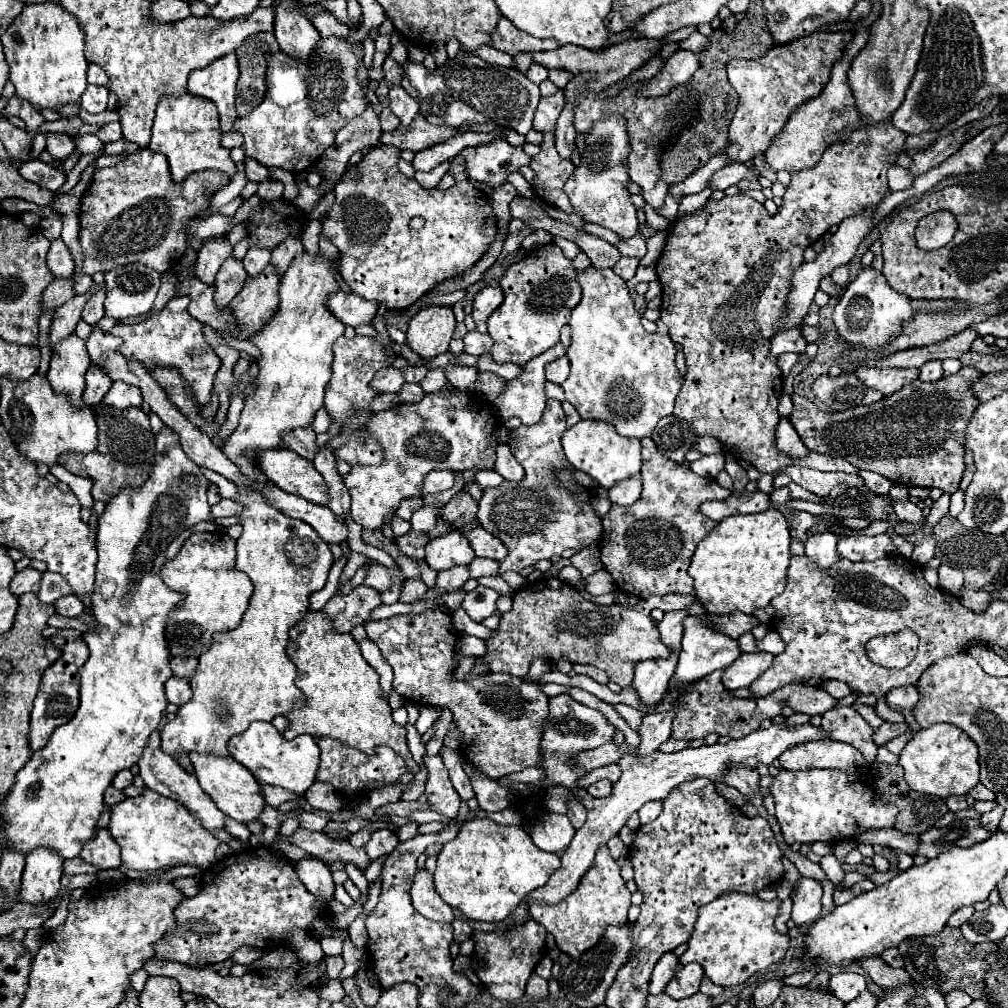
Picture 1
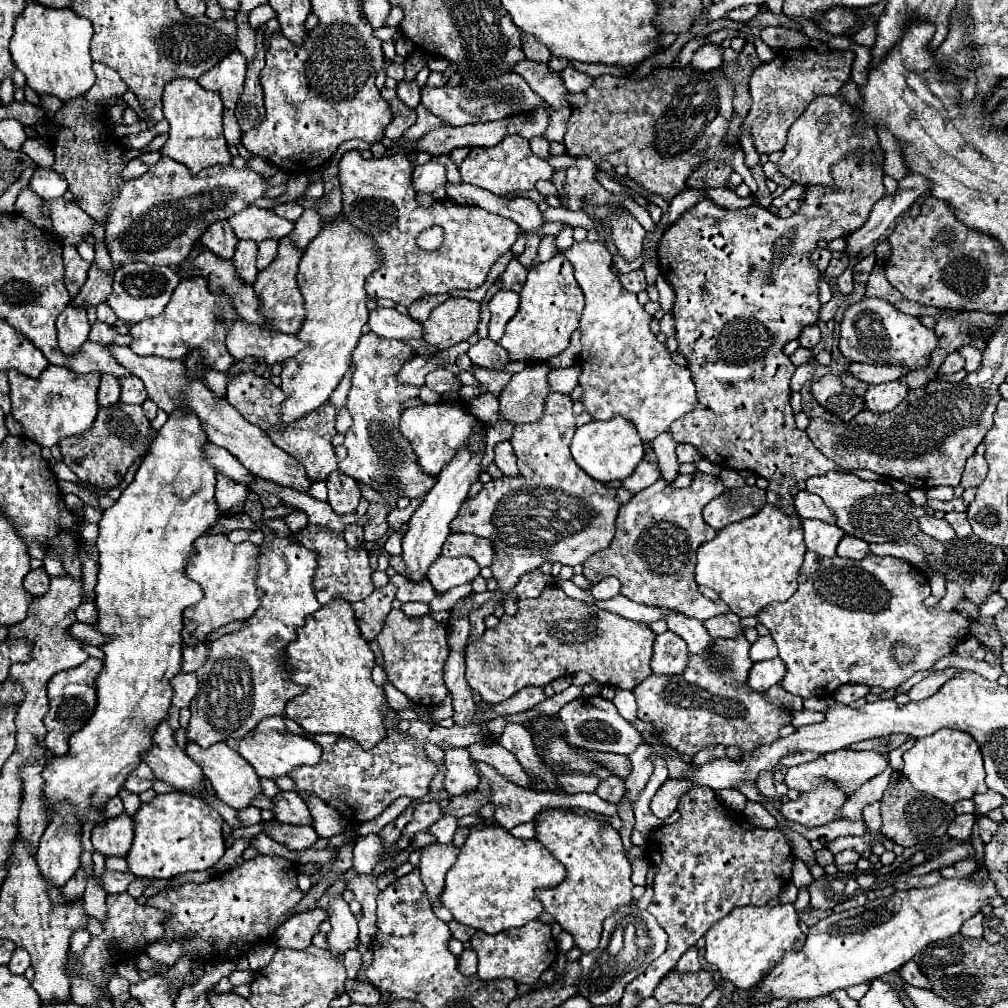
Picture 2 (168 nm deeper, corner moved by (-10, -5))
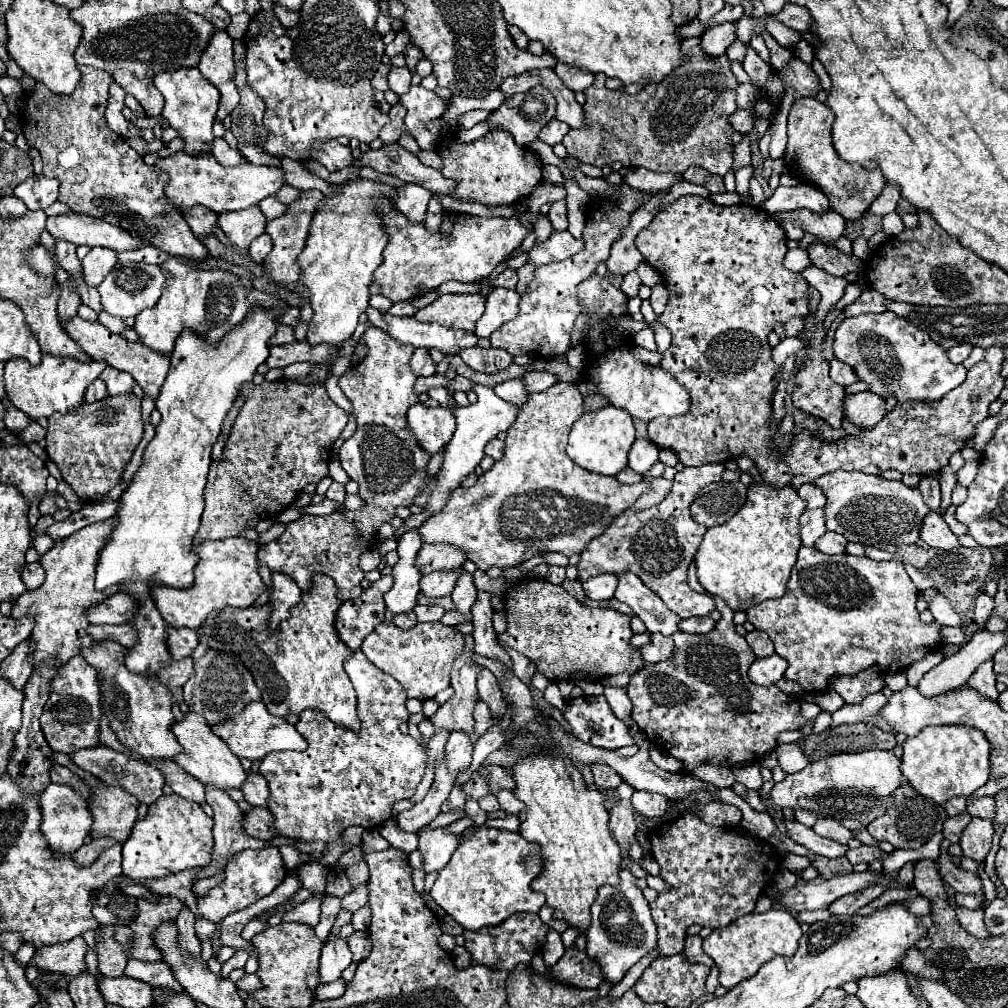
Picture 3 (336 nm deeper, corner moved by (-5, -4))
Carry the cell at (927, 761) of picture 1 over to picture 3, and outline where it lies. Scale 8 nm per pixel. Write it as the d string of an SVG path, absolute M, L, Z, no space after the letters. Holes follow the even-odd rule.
M929 726L903 744L901 772L909 784L937 804L945 804L955 796L971 796L989 780L989 742L985 734L973 726Z

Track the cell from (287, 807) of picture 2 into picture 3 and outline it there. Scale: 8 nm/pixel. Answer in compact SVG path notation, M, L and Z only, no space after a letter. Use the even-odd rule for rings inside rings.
M251 770L247 772L247 780L243 782L241 786L241 792L245 796L245 800L251 804L251 806L261 806L261 808L267 808L267 798L269 798L269 788L267 788L267 782L261 774L253 774Z

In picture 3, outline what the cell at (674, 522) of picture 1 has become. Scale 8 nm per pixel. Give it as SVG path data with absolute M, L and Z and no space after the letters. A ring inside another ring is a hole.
M705 464L699 468L685 468L683 472L675 474L675 482L661 504L643 512L625 510L621 516L617 516L613 524L601 536L593 538L581 552L577 564L579 580L583 582L603 572L619 574L631 570L679 618L707 616L711 610L715 610L713 598L691 590L687 584L687 568L693 562L693 556L707 530L705 526L691 520L689 504L693 502L697 490L701 490L711 482L721 480L723 470L725 464Z

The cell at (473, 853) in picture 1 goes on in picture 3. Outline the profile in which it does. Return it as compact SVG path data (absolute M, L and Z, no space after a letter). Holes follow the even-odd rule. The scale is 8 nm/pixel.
M481 826L457 846L429 894L465 930L479 930L497 926L517 912L539 912L545 898L537 898L537 892L529 886L539 872L541 858L537 844L527 842L519 832Z

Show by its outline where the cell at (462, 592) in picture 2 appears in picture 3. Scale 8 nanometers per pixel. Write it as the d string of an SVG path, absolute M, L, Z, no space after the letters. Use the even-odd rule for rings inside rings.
M419 604L413 608L413 612L417 614L419 622L437 622L445 614L445 610L441 610L441 606L419 606Z

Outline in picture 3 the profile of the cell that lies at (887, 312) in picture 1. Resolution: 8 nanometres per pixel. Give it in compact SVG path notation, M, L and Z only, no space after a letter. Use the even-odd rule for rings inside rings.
M893 312L861 314L845 318L833 340L835 358L849 364L857 378L867 384L867 390L881 398L893 396L897 404L905 402L937 402L947 392L965 382L967 370L963 364L953 364L947 358L947 350L935 344L917 326L905 322Z

